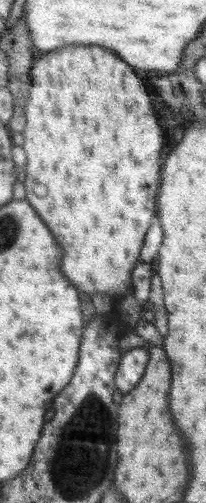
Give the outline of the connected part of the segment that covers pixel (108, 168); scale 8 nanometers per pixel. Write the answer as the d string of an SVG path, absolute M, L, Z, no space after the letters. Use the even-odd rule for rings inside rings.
M73 44L52 50L51 52L42 53L37 56L30 70L30 79L32 80L31 88L29 89L29 100L26 104L26 127L23 129L24 144L23 150L26 154L25 188L27 188L27 200L29 204L37 210L37 214L43 218L45 224L51 224L49 230L53 232L57 242L65 252L67 258L63 258L63 266L61 270L65 272L65 278L73 284L79 286L81 292L85 294L107 294L113 298L113 301L118 305L128 300L128 286L132 284L131 271L140 260L140 252L143 247L143 242L149 228L151 228L151 220L155 220L156 216L156 201L160 190L161 180L161 152L163 152L163 125L157 123L158 116L155 110L155 103L149 99L147 88L143 80L133 71L134 67L123 62L114 52L108 48L97 45L85 46L84 44ZM35 186L45 186L47 194L35 194Z

